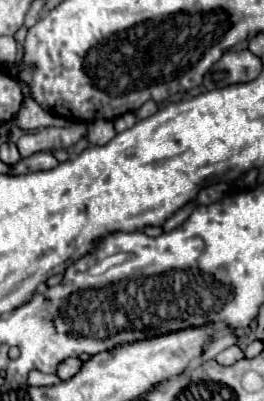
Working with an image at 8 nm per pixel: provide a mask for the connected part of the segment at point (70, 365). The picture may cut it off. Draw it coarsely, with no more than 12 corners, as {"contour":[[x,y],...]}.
{"contour":[[68,358],[58,366],[60,380],[70,378],[80,370],[80,358]]}

